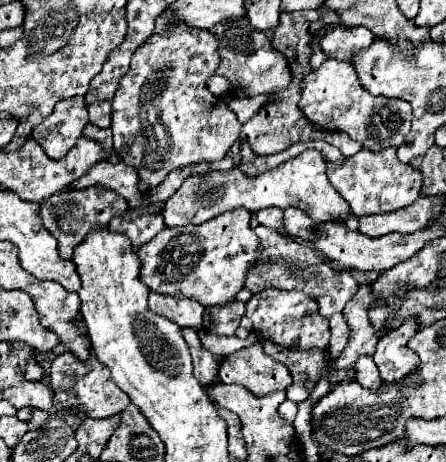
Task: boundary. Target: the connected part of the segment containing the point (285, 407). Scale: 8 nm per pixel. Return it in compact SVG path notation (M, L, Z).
M285 401L285 403L279 407L279 415L281 415L285 421L293 423L293 421L295 421L295 415L297 415L297 403Z

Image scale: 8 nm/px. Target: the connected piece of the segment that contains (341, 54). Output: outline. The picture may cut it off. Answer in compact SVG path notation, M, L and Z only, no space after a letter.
M335 25L327 29L327 33L321 37L321 47L329 57L353 61L353 51L369 47L373 43L375 35L371 31L365 31L365 27L345 27Z

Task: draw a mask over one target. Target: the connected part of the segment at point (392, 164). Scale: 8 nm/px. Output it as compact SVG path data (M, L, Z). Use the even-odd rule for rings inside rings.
M393 147L379 153L363 149L357 155L345 159L345 163L327 163L327 175L357 217L403 209L421 197L423 187L421 171L413 165L403 165L397 159Z

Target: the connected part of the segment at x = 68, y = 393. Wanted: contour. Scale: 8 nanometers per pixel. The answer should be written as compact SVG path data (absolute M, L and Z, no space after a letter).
M69 353L59 355L55 357L51 365L49 377L51 377L51 389L55 393L55 401L59 401L63 411L77 409L77 411L83 411L91 419L107 419L121 413L131 403L129 397L123 391L119 391L119 387L111 381L109 369L97 363L93 355L85 363L79 363L79 359Z

